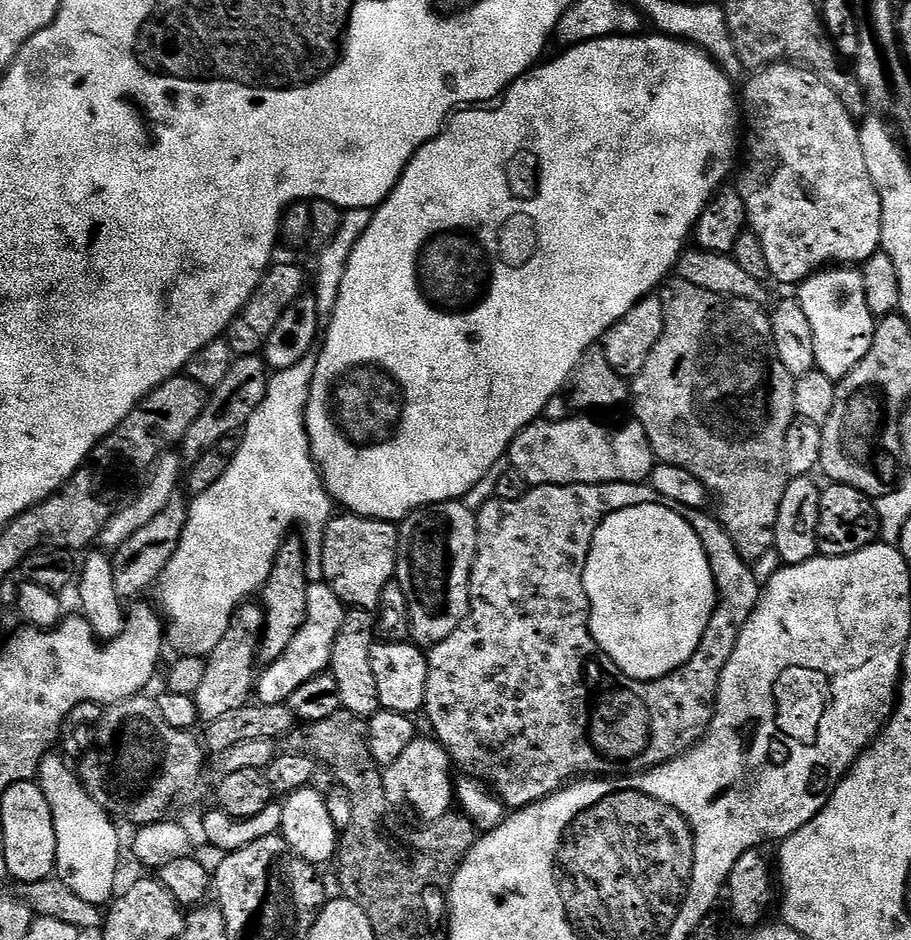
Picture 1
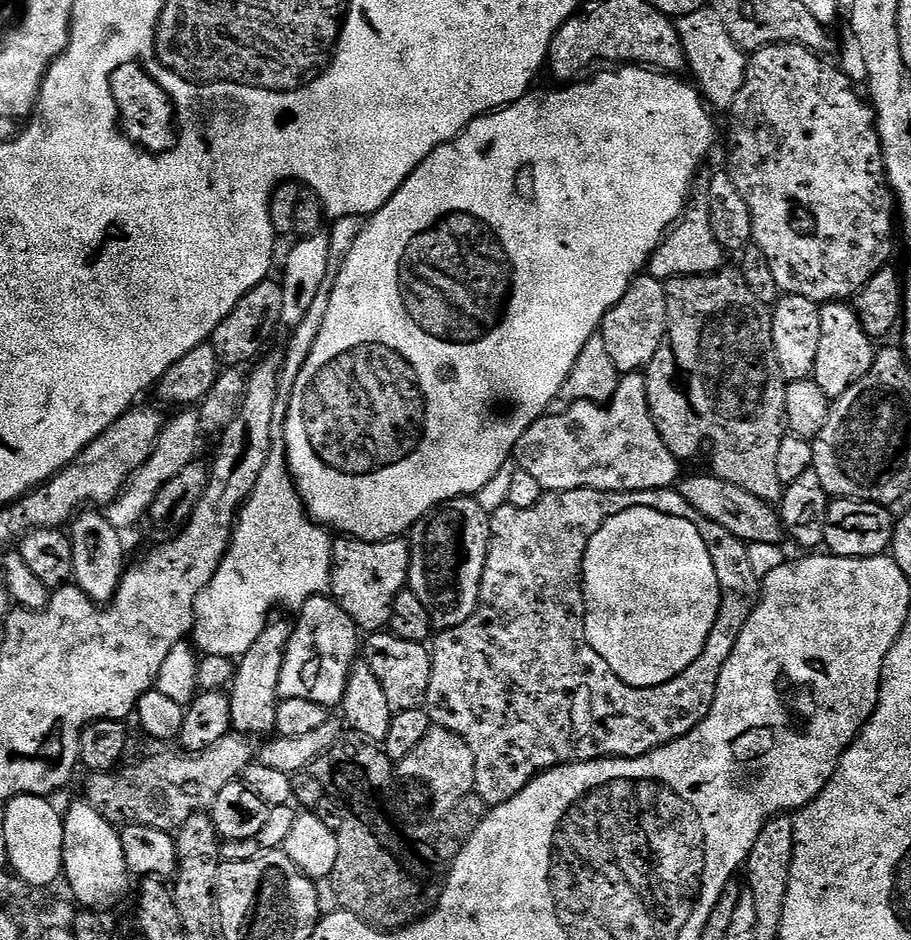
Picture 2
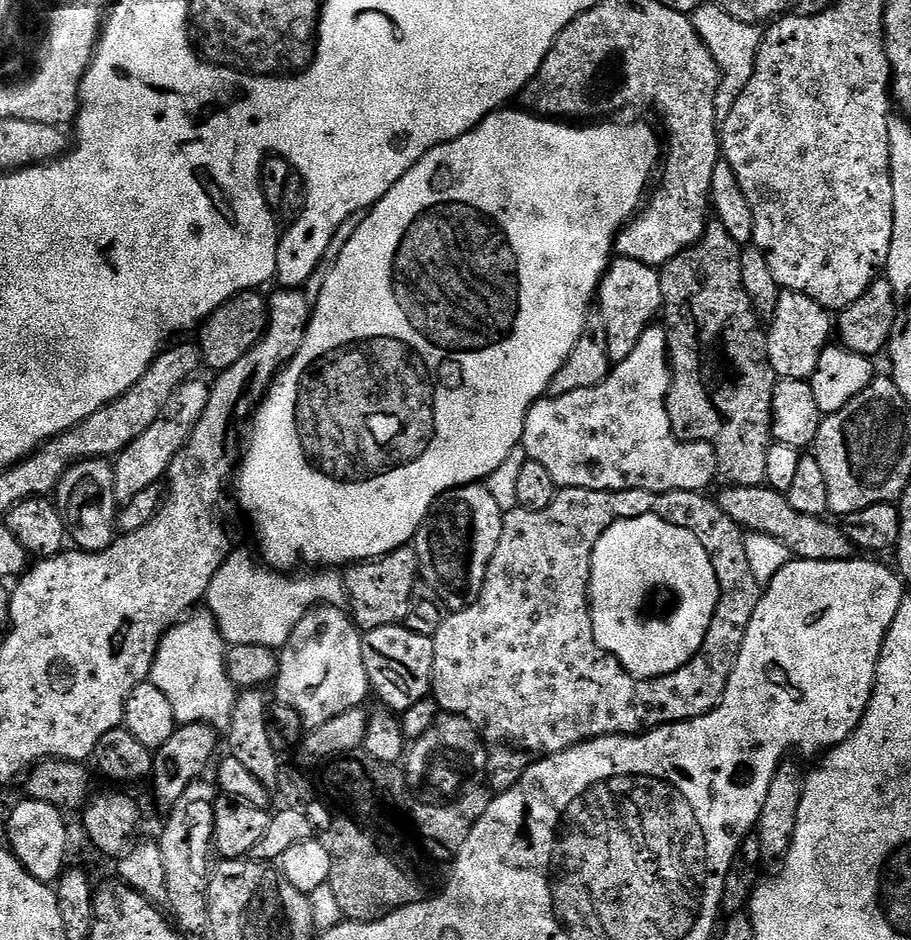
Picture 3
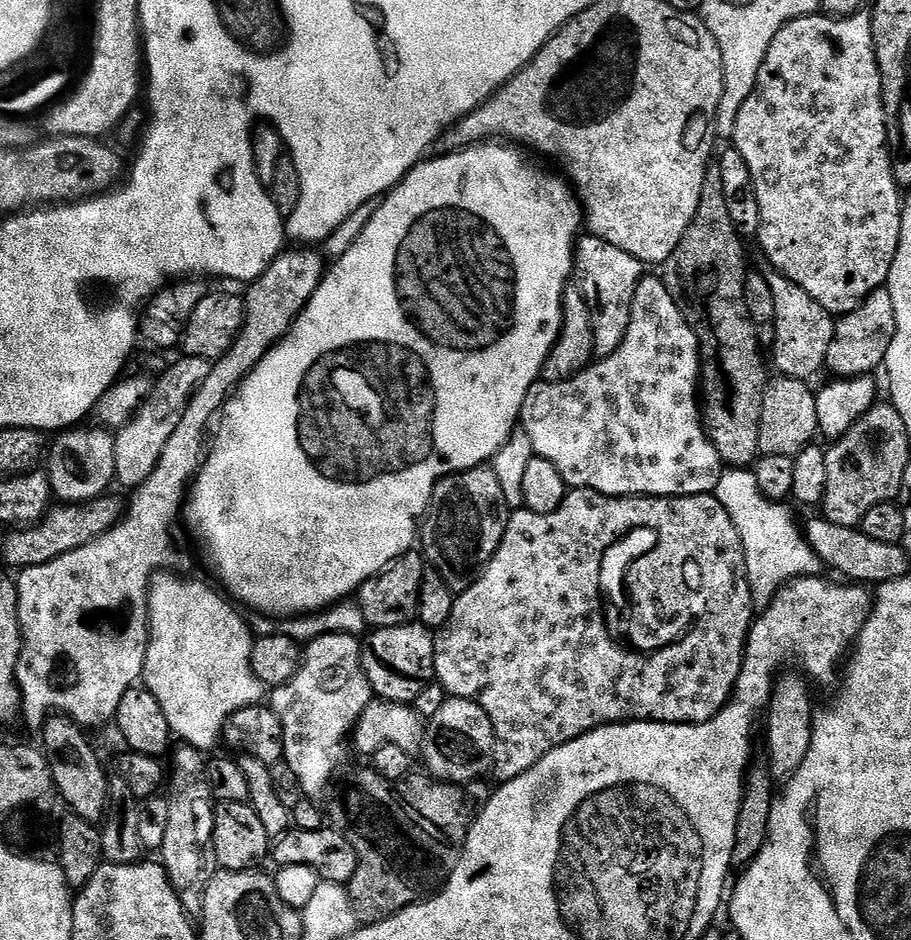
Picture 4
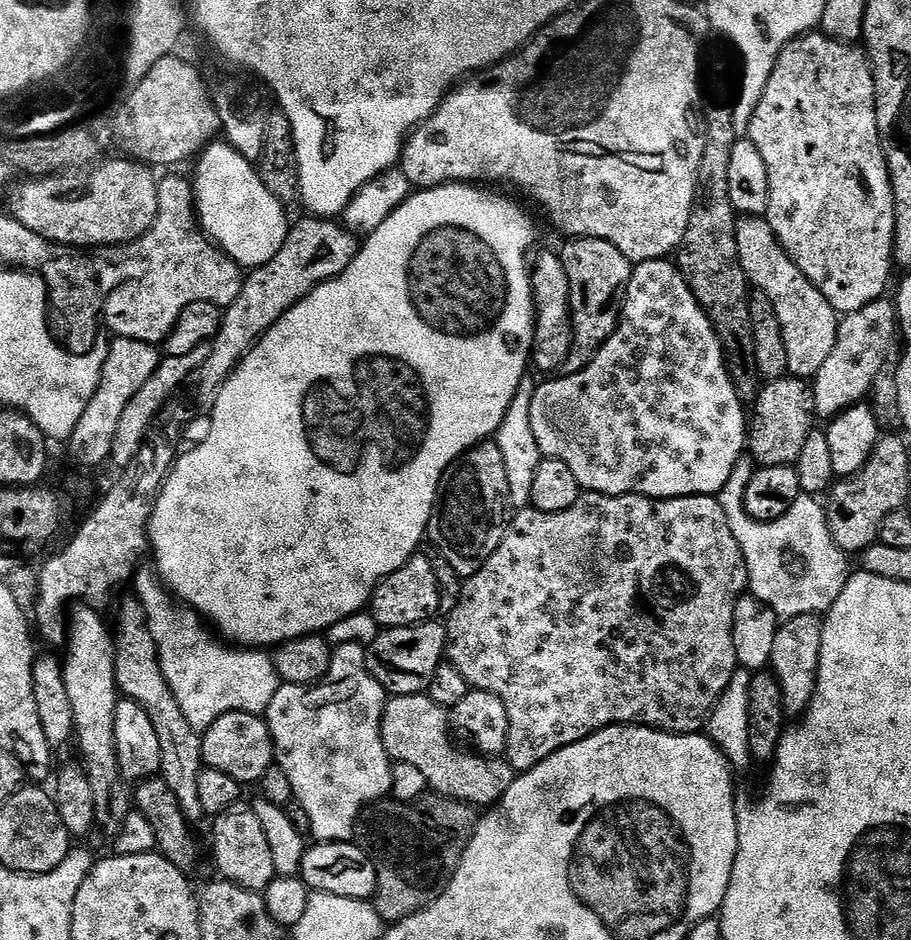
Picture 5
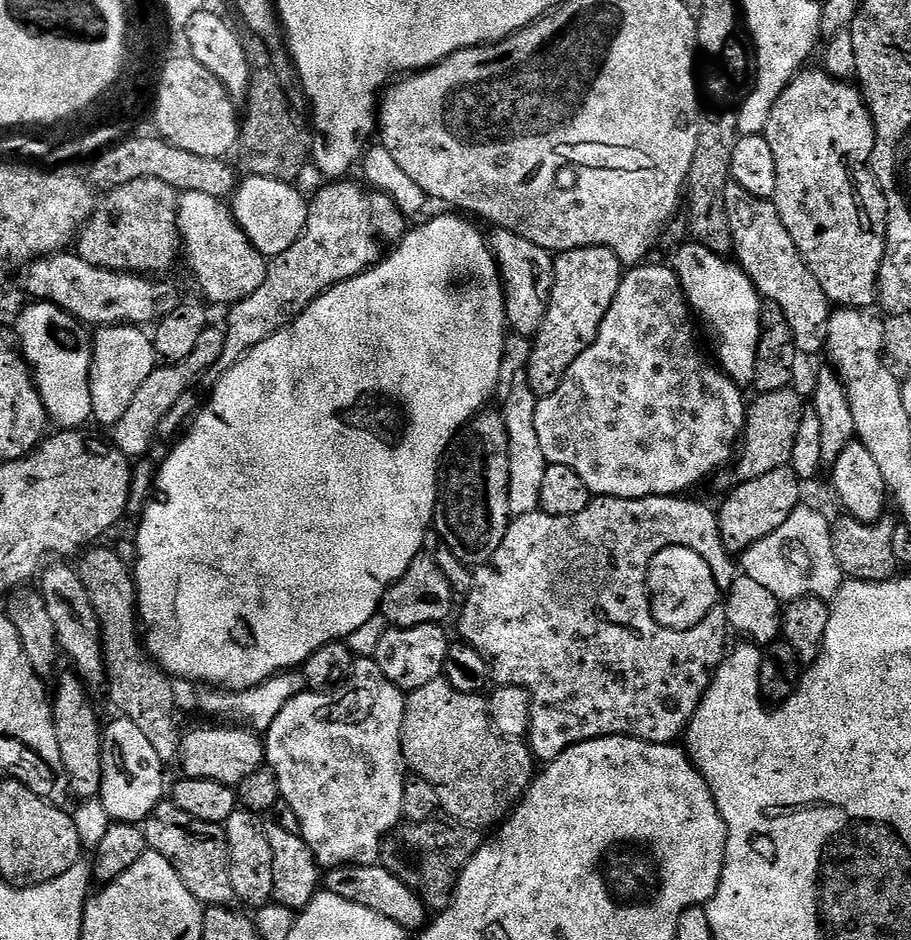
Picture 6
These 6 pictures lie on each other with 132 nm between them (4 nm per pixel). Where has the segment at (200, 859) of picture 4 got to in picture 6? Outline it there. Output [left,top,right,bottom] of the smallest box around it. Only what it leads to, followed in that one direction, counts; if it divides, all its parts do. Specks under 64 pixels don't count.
[78,546,182,766]

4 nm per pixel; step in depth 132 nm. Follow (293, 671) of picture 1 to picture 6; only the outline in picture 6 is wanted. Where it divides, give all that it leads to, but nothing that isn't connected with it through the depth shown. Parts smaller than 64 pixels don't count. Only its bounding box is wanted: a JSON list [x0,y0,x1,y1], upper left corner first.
[266,658,406,869]

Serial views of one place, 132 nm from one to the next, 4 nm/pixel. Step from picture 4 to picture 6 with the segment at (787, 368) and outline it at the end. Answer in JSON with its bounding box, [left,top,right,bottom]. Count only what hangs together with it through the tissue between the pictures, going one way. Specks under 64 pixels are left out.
[726,182,834,356]

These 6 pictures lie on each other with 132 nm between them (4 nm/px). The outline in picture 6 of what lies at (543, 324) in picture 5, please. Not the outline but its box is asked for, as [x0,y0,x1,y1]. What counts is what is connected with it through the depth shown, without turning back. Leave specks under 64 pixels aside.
[491,227,556,337]

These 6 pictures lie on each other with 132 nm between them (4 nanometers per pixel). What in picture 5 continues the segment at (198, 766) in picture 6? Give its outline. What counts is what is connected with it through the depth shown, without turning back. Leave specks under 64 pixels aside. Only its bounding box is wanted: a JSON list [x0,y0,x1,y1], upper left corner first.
[200,712,276,786]

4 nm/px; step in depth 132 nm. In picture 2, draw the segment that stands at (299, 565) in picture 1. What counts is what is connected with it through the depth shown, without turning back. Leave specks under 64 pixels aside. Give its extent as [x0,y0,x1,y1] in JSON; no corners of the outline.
[230,619,294,738]

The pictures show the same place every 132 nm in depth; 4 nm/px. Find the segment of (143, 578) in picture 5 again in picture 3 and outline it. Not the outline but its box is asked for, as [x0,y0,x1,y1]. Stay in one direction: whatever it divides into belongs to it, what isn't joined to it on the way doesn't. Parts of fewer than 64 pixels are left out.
[149,610,238,732]

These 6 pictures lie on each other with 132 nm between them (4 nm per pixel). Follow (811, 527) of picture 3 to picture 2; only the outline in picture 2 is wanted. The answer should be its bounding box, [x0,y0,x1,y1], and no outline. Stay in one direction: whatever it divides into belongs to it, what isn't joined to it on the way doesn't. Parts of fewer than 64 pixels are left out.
[678,474,781,545]

